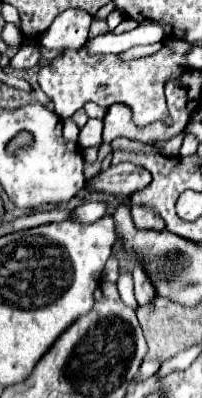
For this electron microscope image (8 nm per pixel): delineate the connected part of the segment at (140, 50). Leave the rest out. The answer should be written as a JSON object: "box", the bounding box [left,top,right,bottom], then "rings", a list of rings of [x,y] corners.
{"box":[119,42,163,60],"rings":[[[157,42],[157,44],[149,44],[149,46],[133,46],[129,48],[127,52],[119,54],[121,58],[127,58],[127,60],[133,60],[133,58],[141,58],[141,56],[151,56],[155,52],[159,52],[163,48],[163,42]]]}

